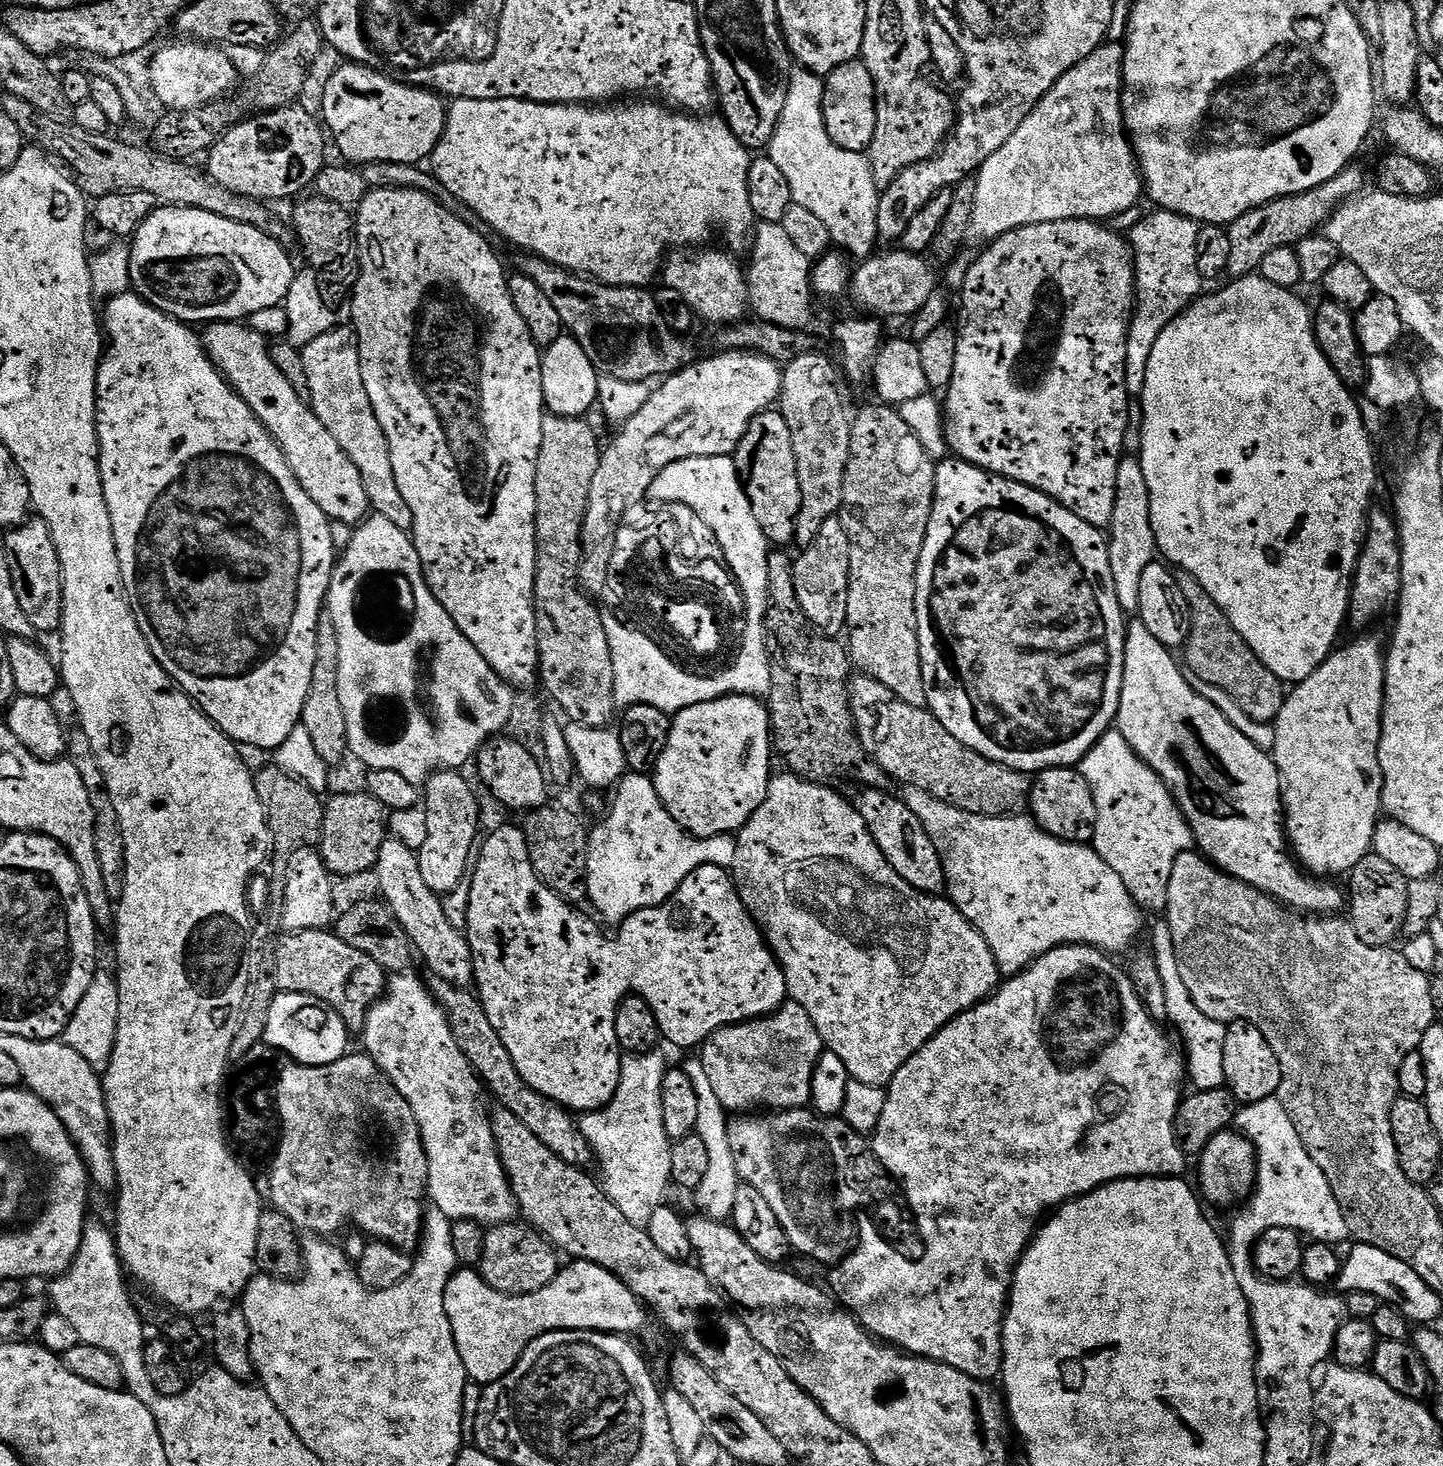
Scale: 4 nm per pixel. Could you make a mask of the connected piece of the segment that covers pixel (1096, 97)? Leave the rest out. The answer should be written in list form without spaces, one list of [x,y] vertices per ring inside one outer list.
[[[1105,42],[1101,44],[1090,58],[1078,62],[1074,70],[1062,74],[1053,88],[1034,106],[1034,110],[1014,130],[1010,142],[998,150],[998,154],[990,154],[990,158],[982,165],[976,181],[976,197],[974,198],[974,218],[972,219],[971,235],[977,236],[984,242],[997,240],[1002,234],[1012,232],[1015,228],[1025,228],[1031,224],[1042,222],[1058,222],[1059,220],[1094,220],[1097,222],[1108,222],[1112,216],[1121,214],[1122,211],[1130,209],[1138,204],[1139,196],[1142,196],[1142,177],[1140,166],[1136,163],[1136,153],[1132,151],[1132,141],[1124,126],[1124,94],[1122,91],[1122,77],[1124,75],[1124,48],[1116,42]]]

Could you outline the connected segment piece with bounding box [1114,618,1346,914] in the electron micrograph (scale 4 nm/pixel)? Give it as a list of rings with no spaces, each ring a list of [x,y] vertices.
[[[1138,618],[1133,619],[1127,625],[1124,633],[1124,654],[1122,657],[1122,690],[1120,691],[1120,705],[1116,711],[1115,727],[1122,734],[1122,738],[1126,738],[1126,742],[1130,742],[1130,746],[1140,756],[1141,760],[1145,760],[1152,767],[1155,779],[1160,780],[1168,787],[1167,795],[1176,801],[1180,808],[1180,813],[1186,818],[1186,822],[1192,831],[1192,838],[1195,847],[1207,859],[1222,872],[1227,872],[1236,880],[1246,882],[1250,886],[1254,886],[1259,892],[1265,892],[1266,895],[1272,896],[1279,900],[1281,904],[1287,904],[1289,908],[1294,908],[1298,912],[1305,914],[1340,914],[1346,908],[1346,892],[1343,887],[1340,888],[1339,883],[1329,882],[1324,878],[1309,878],[1304,869],[1300,867],[1295,856],[1290,851],[1288,837],[1284,831],[1284,801],[1280,795],[1280,775],[1278,774],[1278,766],[1272,761],[1271,755],[1267,751],[1259,748],[1246,734],[1242,734],[1242,730],[1238,730],[1231,724],[1230,718],[1226,716],[1214,705],[1207,700],[1206,697],[1200,696],[1197,692],[1197,685],[1176,665],[1173,653],[1166,647],[1162,646],[1162,642],[1158,642],[1158,638],[1154,638],[1154,634],[1150,634],[1150,630],[1146,630],[1146,626]]]

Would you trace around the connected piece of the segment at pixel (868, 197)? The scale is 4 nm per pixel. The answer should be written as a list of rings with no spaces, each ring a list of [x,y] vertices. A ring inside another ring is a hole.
[[[793,67],[792,73],[788,75],[786,106],[782,106],[782,118],[778,118],[778,126],[774,130],[766,154],[772,159],[774,166],[782,170],[786,182],[790,182],[792,203],[806,206],[806,210],[813,212],[826,225],[826,230],[830,230],[833,245],[837,249],[843,250],[849,257],[857,256],[855,259],[863,262],[877,251],[876,231],[878,230],[878,202],[881,189],[876,187],[867,155],[863,152],[842,150],[842,146],[835,144],[828,132],[818,130],[818,126],[823,123],[824,80],[808,68]]]

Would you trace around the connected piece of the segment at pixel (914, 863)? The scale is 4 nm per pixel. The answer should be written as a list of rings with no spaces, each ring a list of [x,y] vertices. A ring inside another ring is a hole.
[[[869,788],[861,793],[860,800],[858,799],[860,813],[878,850],[882,850],[886,862],[890,862],[890,866],[894,866],[897,874],[920,892],[943,893],[946,888],[944,864],[940,860],[930,834],[926,834],[914,810],[910,810],[910,806],[903,804],[899,795],[892,793],[891,796],[891,791],[888,790]]]

